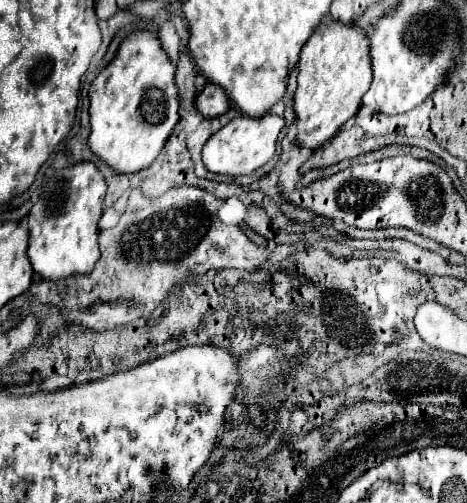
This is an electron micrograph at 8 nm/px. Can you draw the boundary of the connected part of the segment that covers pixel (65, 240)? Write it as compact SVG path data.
M88 161L64 167L56 171L54 177L48 179L38 201L28 213L28 233L30 233L28 259L32 263L34 273L38 273L44 279L56 281L68 275L84 275L94 269L98 261L98 219L102 217L104 197L106 197L106 181L102 173L96 169L96 165Z

